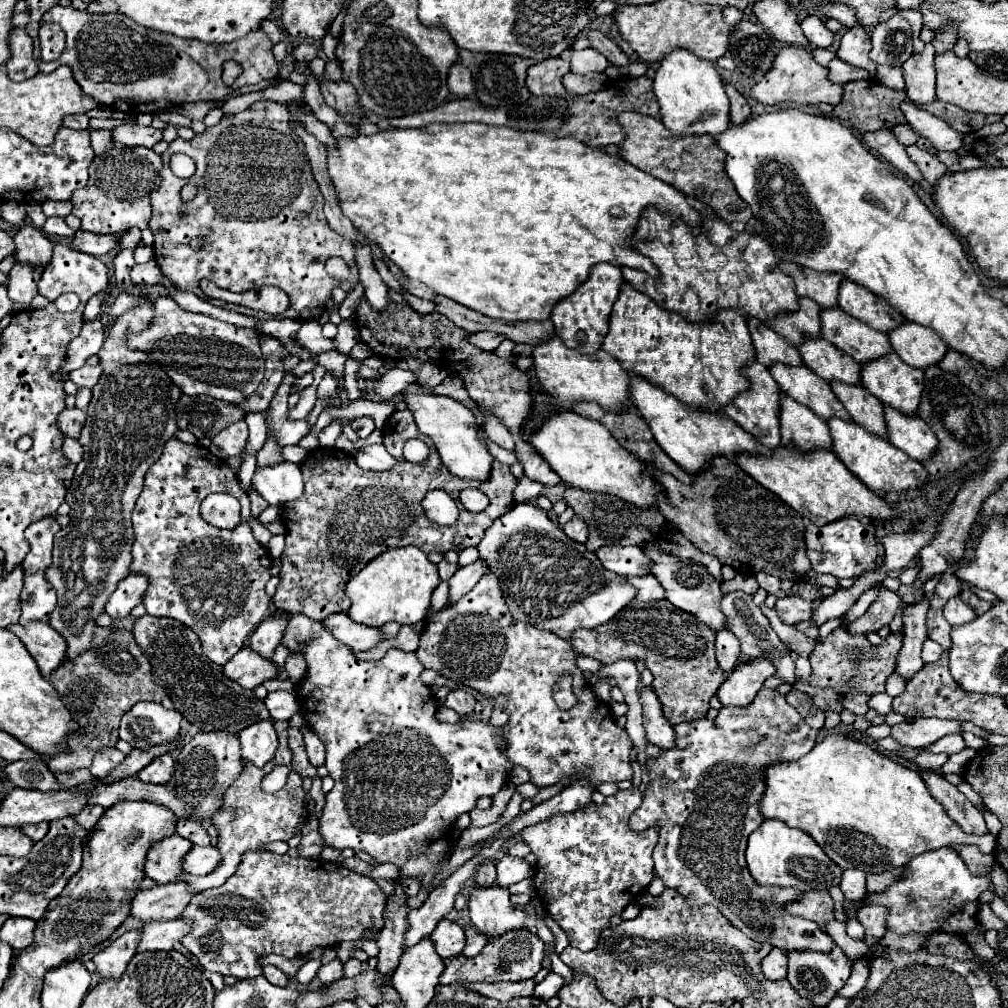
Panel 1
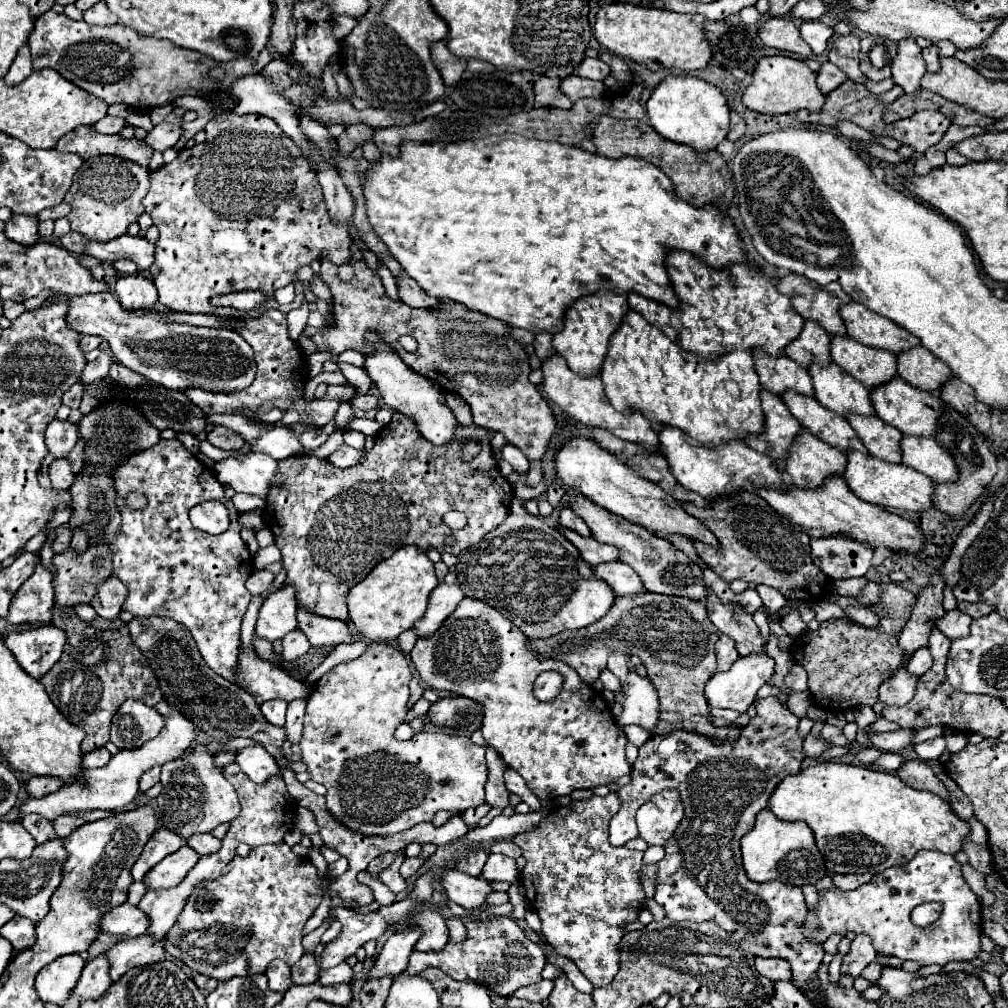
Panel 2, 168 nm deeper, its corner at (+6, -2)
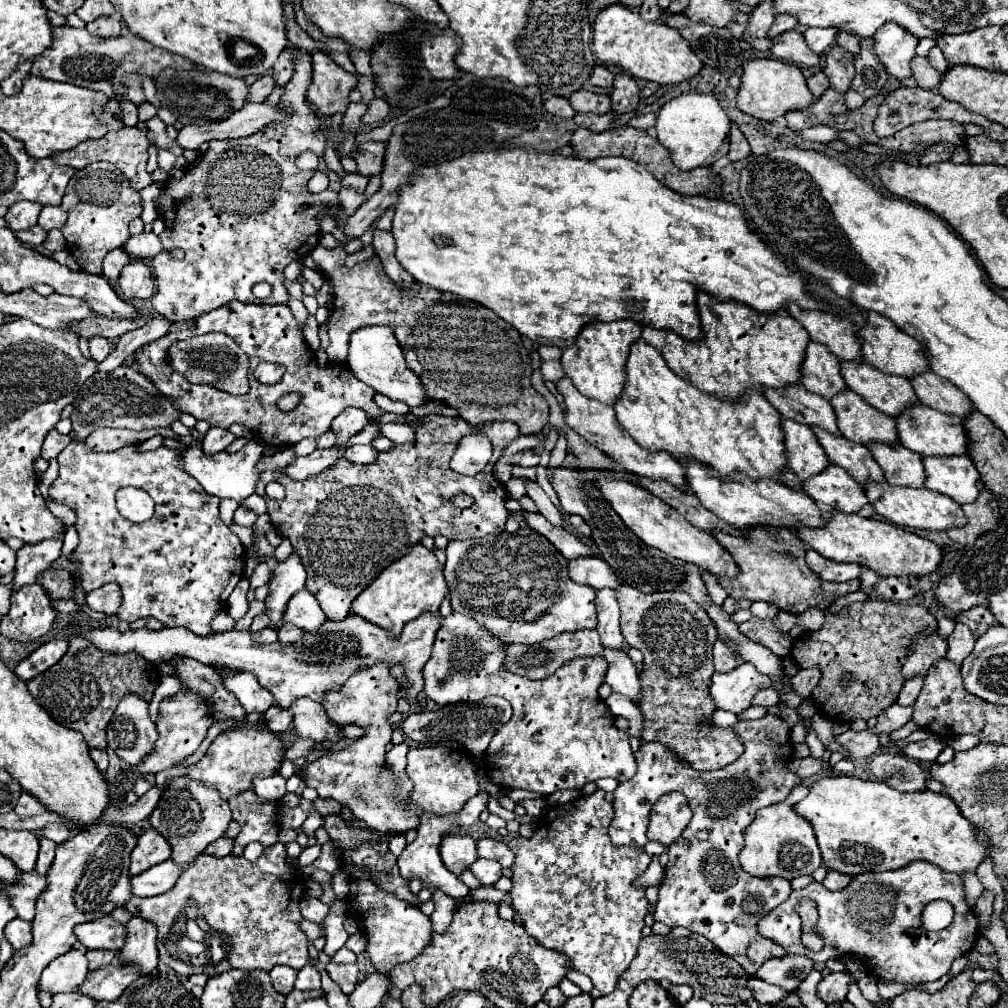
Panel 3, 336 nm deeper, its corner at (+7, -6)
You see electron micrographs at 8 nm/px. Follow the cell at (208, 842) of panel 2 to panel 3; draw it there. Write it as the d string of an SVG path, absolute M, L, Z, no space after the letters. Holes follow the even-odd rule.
M222 837L222 839L214 841L214 843L210 843L210 845L204 849L204 853L206 853L206 855L212 855L212 857L222 857L222 855L228 855L228 853L232 851L232 845L234 845L232 839Z

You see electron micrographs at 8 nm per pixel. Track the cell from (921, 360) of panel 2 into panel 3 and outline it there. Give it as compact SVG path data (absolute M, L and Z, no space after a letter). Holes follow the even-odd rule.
M932 369L916 373L908 379L920 403L958 417L966 417L972 411L970 399L966 399L966 395L958 387L954 387L950 381L934 375Z

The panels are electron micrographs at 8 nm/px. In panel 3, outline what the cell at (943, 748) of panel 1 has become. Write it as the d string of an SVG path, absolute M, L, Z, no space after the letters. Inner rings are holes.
M930 735L926 741L916 741L916 743L910 743L902 749L902 753L908 757L908 759L914 759L914 761L928 761L928 763L934 763L936 757L940 755L940 751L946 747L946 741L938 735Z

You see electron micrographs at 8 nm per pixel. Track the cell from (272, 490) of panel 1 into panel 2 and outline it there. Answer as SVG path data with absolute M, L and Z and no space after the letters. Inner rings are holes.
M243 453L237 457L227 457L211 465L215 479L223 487L231 487L237 493L249 493L267 497L269 483L277 475L277 461L263 453Z

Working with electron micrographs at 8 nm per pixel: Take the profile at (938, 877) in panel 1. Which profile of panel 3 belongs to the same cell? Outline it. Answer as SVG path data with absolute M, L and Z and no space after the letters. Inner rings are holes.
M912 861L906 867L894 869L894 871L882 871L882 873L864 873L858 877L852 877L850 889L842 889L840 893L836 891L828 891L822 883L810 883L808 887L800 889L800 891L792 891L790 899L786 903L782 903L780 907L776 907L774 911L770 911L764 919L760 919L758 923L758 931L768 937L774 939L776 943L780 943L782 947L788 949L788 953L794 955L806 955L810 957L814 963L826 963L830 957L840 959L842 955L856 955L860 957L870 973L886 979L886 981L898 981L898 983L926 983L926 981L936 981L942 975L946 975L950 971L950 965L956 957L962 957L964 953L968 953L976 939L978 939L978 919L974 909L966 903L964 897L964 889L962 889L962 879L956 873L948 873L940 867L936 867L934 863L928 861ZM802 897L812 897L816 907L818 907L818 925L816 931L824 937L824 947L818 953L808 951L802 941L800 941L800 915L796 913L796 905L802 901ZM936 899L944 899L954 907L954 921L942 929L942 931L926 931L922 927L922 911L930 901Z

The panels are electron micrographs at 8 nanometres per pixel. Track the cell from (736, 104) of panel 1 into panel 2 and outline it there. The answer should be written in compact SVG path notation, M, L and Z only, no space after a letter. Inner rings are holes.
M731 111L731 131L729 131L727 139L729 139L731 143L735 143L735 141L739 141L743 135L745 135L745 121L743 121L735 111Z

